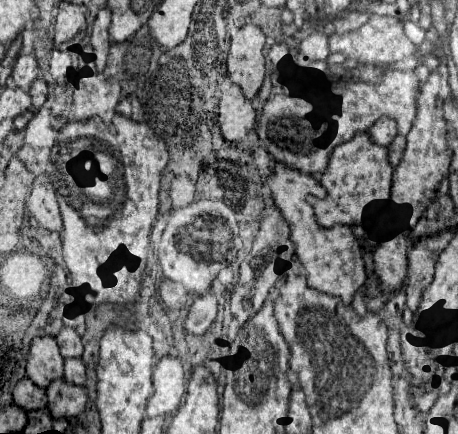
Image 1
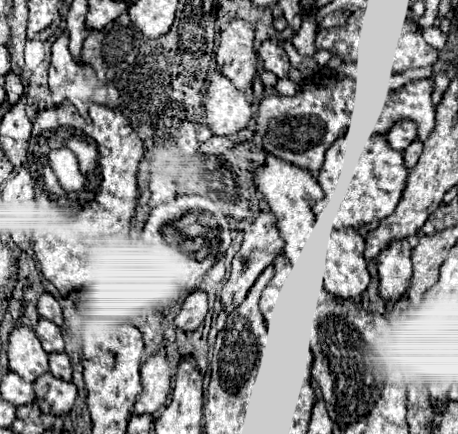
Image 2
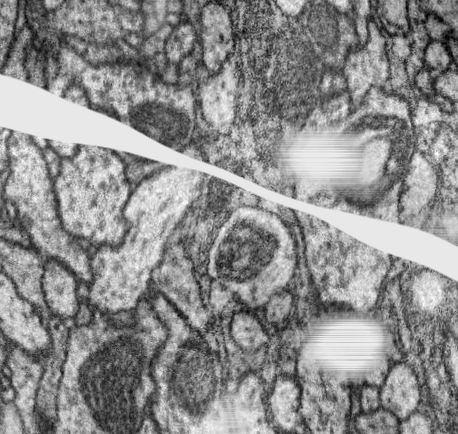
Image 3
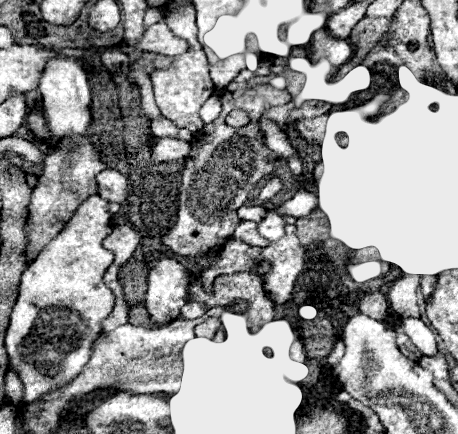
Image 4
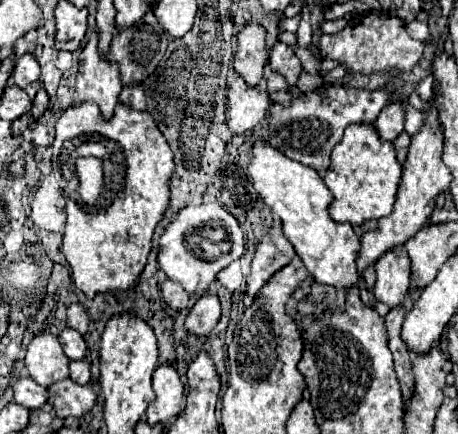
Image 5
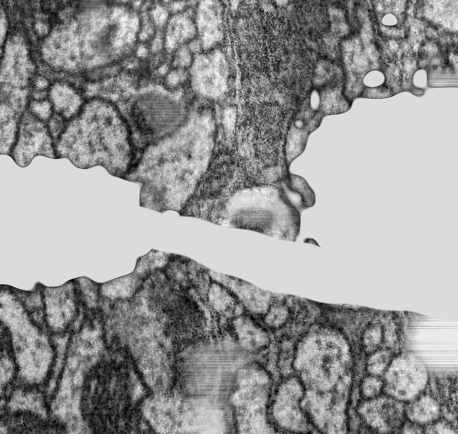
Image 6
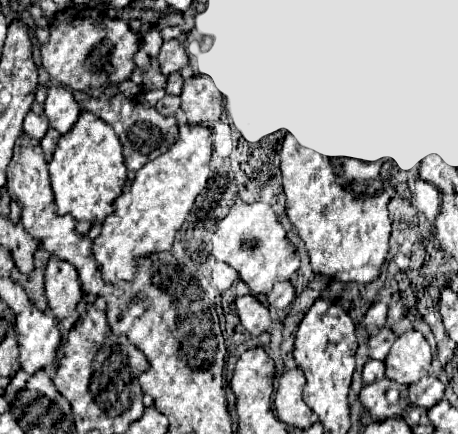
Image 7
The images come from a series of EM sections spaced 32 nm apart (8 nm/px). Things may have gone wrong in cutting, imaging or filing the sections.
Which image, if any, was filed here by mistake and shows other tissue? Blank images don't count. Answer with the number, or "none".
4

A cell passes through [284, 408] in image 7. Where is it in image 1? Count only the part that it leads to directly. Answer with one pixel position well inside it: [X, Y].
[168, 375]

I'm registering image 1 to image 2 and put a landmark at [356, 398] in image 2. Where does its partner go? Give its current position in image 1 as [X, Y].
[341, 393]

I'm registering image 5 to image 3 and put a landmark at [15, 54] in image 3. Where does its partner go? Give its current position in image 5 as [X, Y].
[453, 83]

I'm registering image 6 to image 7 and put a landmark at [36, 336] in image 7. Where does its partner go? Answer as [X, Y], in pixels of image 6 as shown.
[32, 356]

